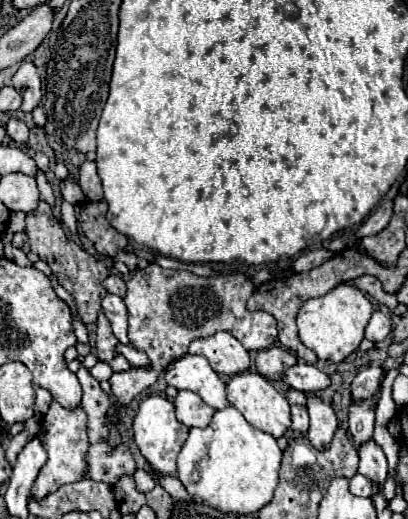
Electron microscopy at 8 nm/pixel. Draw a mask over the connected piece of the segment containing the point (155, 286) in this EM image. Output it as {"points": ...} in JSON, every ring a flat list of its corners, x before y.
{"points":[[149,263,145,269,133,273,127,283,125,305,129,309,129,343,133,349,149,357,149,367,131,367,121,373,113,373,111,393,115,397,115,411,109,415,109,445,115,449,121,443,119,411,127,411,131,401,149,385,153,385,167,363,179,353,185,353,189,343,197,337,209,337,217,331,231,333,247,351,267,349,277,341,277,319,267,311,247,311,245,301,253,295,255,287,243,273,221,277,197,277,187,269,163,269,157,263]]}

